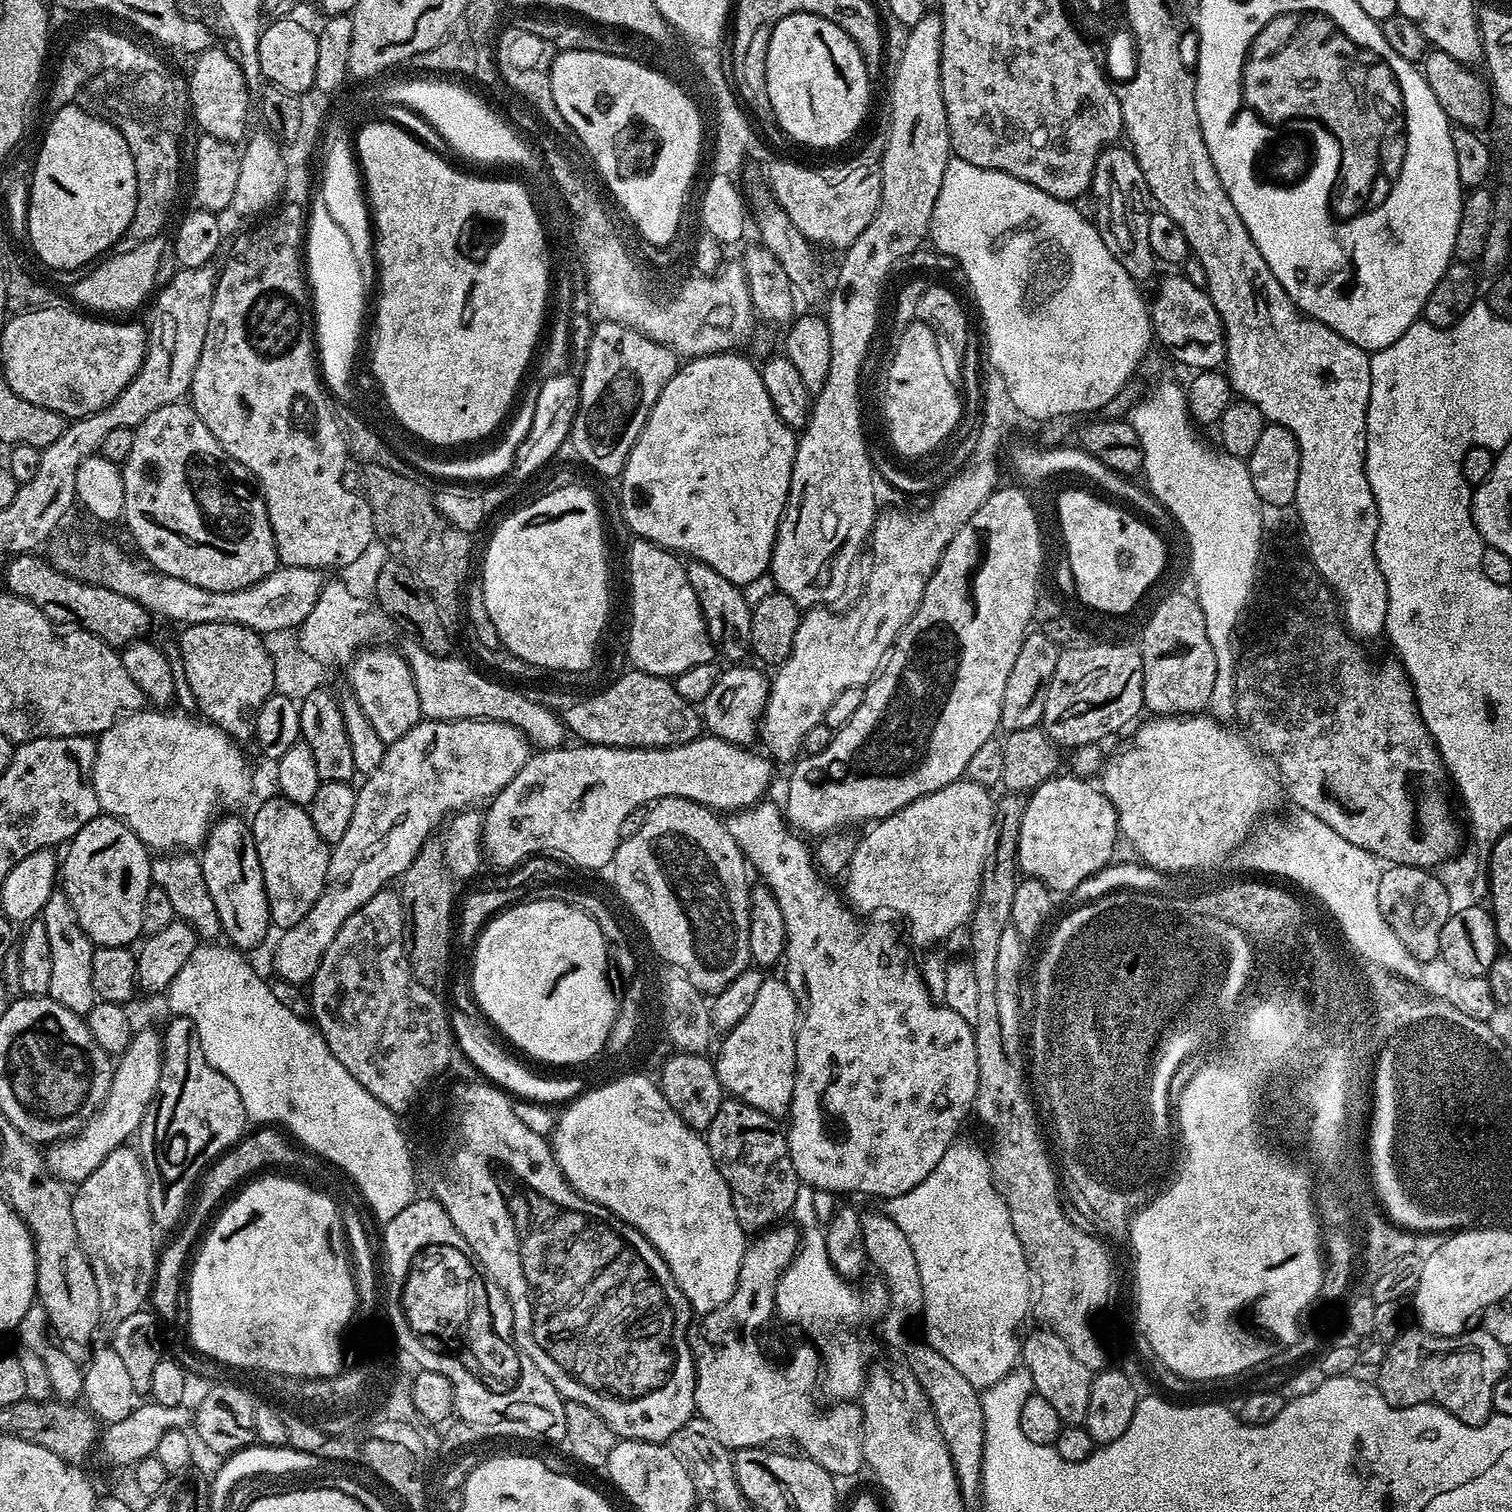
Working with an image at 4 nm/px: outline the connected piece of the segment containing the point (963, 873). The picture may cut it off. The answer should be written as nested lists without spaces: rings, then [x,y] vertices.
[[[961,778],[949,786],[944,786],[942,790],[935,791],[934,794],[924,795],[920,799],[916,799],[902,810],[898,810],[894,814],[890,814],[884,820],[877,820],[867,829],[868,833],[863,837],[859,837],[856,849],[852,855],[852,861],[848,864],[846,873],[846,881],[848,880],[848,892],[846,891],[846,900],[849,905],[857,913],[864,912],[880,912],[885,908],[888,912],[897,912],[902,919],[908,923],[908,932],[910,934],[909,941],[913,945],[928,946],[936,944],[958,931],[963,925],[969,925],[973,916],[973,912],[977,906],[977,898],[980,897],[981,878],[984,875],[984,866],[991,852],[991,845],[994,840],[995,829],[995,799],[993,794],[987,787],[971,781],[969,778]]]

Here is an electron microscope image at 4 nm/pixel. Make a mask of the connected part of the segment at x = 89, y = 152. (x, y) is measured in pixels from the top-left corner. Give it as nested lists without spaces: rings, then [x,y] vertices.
[[[68,104],[51,113],[50,120],[30,179],[26,240],[32,243],[37,258],[46,267],[83,269],[103,257],[111,244],[125,239],[136,205],[134,158],[130,154],[130,146],[126,146],[126,138],[122,138],[113,124],[91,116],[76,104]]]

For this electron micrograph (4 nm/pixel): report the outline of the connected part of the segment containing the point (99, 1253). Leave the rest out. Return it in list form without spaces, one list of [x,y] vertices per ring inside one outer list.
[[[132,1146],[115,1148],[102,1162],[102,1166],[94,1170],[94,1174],[75,1185],[72,1209],[74,1226],[78,1226],[78,1238],[82,1242],[98,1287],[100,1328],[113,1332],[123,1320],[141,1311],[147,1303],[158,1259],[158,1244],[156,1248],[156,1240],[152,1237],[154,1225],[150,1214],[148,1175],[139,1151]]]

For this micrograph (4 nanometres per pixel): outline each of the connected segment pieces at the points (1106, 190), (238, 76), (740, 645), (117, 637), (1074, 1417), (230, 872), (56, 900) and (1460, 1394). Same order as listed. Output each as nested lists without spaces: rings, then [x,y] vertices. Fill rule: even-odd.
[[[1109,146],[1101,152],[1094,166],[1091,196],[1096,203],[1094,223],[1110,254],[1122,262],[1130,278],[1137,282],[1150,279],[1158,269],[1154,250],[1150,250],[1150,193],[1138,162],[1127,147]]]
[[[213,46],[208,49],[206,52],[201,52],[199,55],[195,57],[196,65],[192,68],[192,77],[188,80],[188,100],[192,103],[190,105],[190,116],[193,120],[196,119],[196,124],[201,129],[199,130],[203,135],[213,136],[214,138],[218,138],[219,140],[227,140],[229,142],[240,142],[245,139],[246,133],[249,131],[248,128],[248,84],[244,81],[244,76],[240,73],[240,68],[235,64],[234,61],[231,60],[230,57],[227,56],[224,52],[219,52],[219,47]]]
[[[695,558],[684,564],[686,578],[690,578],[690,586],[694,586],[694,594],[698,598],[698,606],[704,615],[708,627],[708,637],[713,645],[728,662],[740,662],[744,655],[749,655],[752,647],[752,610],[753,605],[746,602],[741,585],[730,582],[714,570],[706,562]]]
[[[16,554],[4,568],[3,587],[18,598],[38,606],[42,614],[57,626],[79,626],[92,632],[99,640],[113,646],[123,646],[149,635],[150,613],[138,602],[104,588],[101,584],[90,584],[79,578],[51,568],[40,554]]]
[[[1040,1326],[1037,1332],[1032,1332],[1028,1337],[1026,1335],[1023,1337],[1022,1364],[1032,1375],[1035,1395],[1046,1398],[1046,1402],[1050,1402],[1052,1409],[1058,1413],[1061,1425],[1083,1425],[1086,1418],[1086,1406],[1090,1406],[1090,1386],[1094,1374],[1089,1368],[1082,1366],[1082,1362],[1078,1362],[1078,1358],[1074,1358],[1074,1354],[1070,1354],[1070,1346],[1055,1330],[1048,1326]]]
[[[236,814],[229,816],[232,816],[229,820],[222,821],[223,819],[221,819],[211,829],[202,848],[204,856],[201,855],[199,861],[202,866],[202,874],[206,878],[206,890],[210,890],[210,898],[214,898],[214,906],[218,906],[221,933],[225,937],[228,935],[227,943],[231,947],[237,950],[249,950],[248,948],[258,947],[267,938],[268,928],[270,929],[272,924],[272,915],[268,909],[268,895],[264,889],[262,866],[258,862],[258,850],[254,846],[249,821],[247,819],[239,820]]]
[[[63,890],[53,892],[52,897],[46,902],[42,919],[46,926],[46,939],[50,941],[50,990],[48,995],[54,1002],[66,1006],[66,1010],[87,1017],[89,1010],[98,1002],[90,974],[94,951],[92,939],[84,933],[82,926],[78,926],[78,918]]]
[[[1419,1326],[1411,1327],[1405,1327],[1387,1345],[1388,1353],[1374,1379],[1382,1399],[1393,1408],[1443,1408],[1447,1415],[1472,1428],[1489,1423],[1494,1386],[1509,1371],[1509,1349],[1503,1348],[1480,1326],[1469,1327],[1457,1336],[1436,1336]]]

